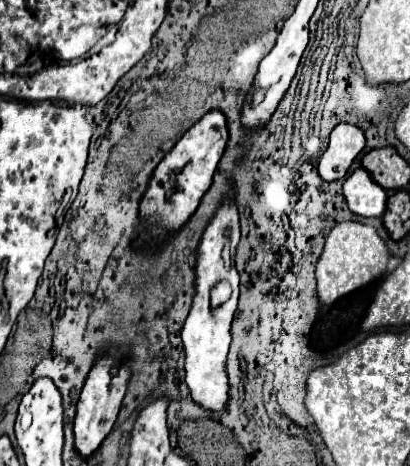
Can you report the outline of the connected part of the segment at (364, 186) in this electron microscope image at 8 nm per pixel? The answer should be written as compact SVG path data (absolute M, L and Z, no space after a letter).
M357 168L343 184L343 196L349 210L363 218L379 218L385 210L387 190L375 186L363 168Z

